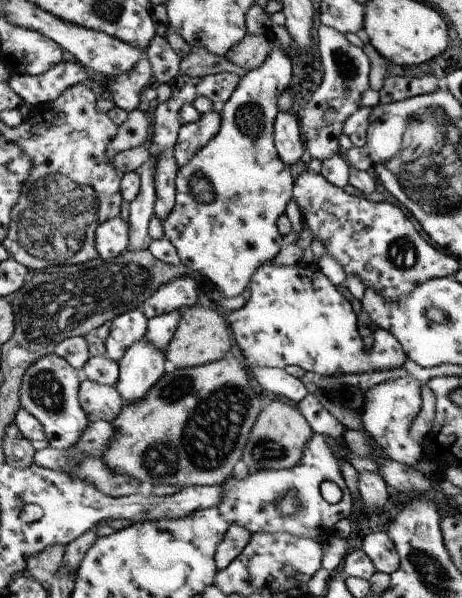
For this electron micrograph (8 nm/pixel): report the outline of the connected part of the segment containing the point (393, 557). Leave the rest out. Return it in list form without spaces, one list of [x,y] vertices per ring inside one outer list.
[[[373,532],[363,537],[362,551],[377,571],[391,575],[400,566],[400,557],[388,532]]]

